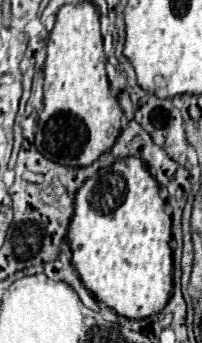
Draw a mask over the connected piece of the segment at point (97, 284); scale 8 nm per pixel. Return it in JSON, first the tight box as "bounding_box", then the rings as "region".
{"bounding_box":[67,156,173,318],"region":[[[127,156],[109,166],[99,168],[75,194],[75,212],[67,228],[67,242],[71,246],[71,264],[79,272],[83,286],[95,294],[105,306],[125,318],[149,318],[161,312],[173,288],[173,260],[171,260],[171,216],[165,200],[159,196],[157,180],[147,172],[143,162]]]}

